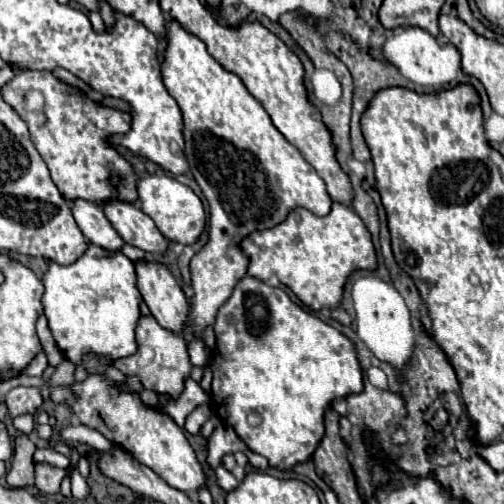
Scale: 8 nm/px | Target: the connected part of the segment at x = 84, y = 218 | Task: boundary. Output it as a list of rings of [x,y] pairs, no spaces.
[[[75,200],[71,210],[79,230],[91,244],[101,246],[103,250],[109,252],[119,252],[123,248],[125,244],[123,238],[115,232],[115,228],[111,226],[111,222],[107,220],[107,216],[99,206],[85,200]]]

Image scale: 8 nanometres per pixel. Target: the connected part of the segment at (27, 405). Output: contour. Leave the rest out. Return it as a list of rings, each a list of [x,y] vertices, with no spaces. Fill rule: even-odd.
[[[17,386],[7,394],[5,400],[11,416],[35,414],[43,404],[41,388],[33,388],[33,386]]]

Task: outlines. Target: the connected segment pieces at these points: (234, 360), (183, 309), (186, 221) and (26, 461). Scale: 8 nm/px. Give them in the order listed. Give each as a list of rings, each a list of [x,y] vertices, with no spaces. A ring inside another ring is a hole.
[[[245,276],[237,286],[235,286],[235,292],[231,294],[231,298],[219,308],[217,312],[217,322],[213,326],[215,330],[215,336],[217,336],[217,350],[209,362],[211,366],[211,372],[213,372],[213,390],[211,390],[211,398],[213,398],[213,404],[215,404],[215,410],[217,410],[217,416],[227,424],[231,426],[237,436],[247,444],[247,448],[255,454],[261,454],[269,460],[269,466],[271,468],[277,468],[277,470],[291,470],[293,466],[297,464],[305,464],[307,460],[311,460],[311,452],[315,452],[315,448],[319,448],[319,440],[323,440],[323,412],[327,412],[327,408],[331,406],[333,400],[339,400],[339,398],[347,398],[355,392],[363,392],[363,372],[361,372],[361,366],[359,366],[359,360],[357,360],[357,352],[355,352],[355,346],[349,338],[345,338],[341,332],[337,332],[335,328],[331,328],[329,324],[321,322],[319,318],[311,316],[309,312],[305,312],[301,306],[297,306],[289,294],[281,288],[273,288],[273,286],[267,286],[263,284],[261,280],[257,278],[251,278],[251,276]]]
[[[135,262],[137,284],[153,318],[169,332],[183,334],[189,324],[189,302],[173,278],[159,262]]]
[[[147,176],[139,180],[137,192],[141,210],[155,222],[155,226],[167,240],[179,244],[195,244],[199,240],[199,236],[205,230],[207,218],[201,200],[193,194],[191,188],[169,176]]]
[[[25,436],[15,438],[15,452],[13,452],[13,466],[7,474],[7,484],[11,488],[25,488],[33,484],[33,470],[35,470],[35,444]]]

